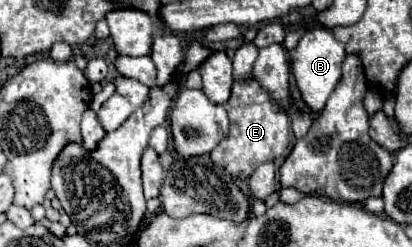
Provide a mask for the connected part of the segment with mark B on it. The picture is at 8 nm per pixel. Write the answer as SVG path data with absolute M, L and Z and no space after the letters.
M315 27L309 29L297 43L297 47L291 51L291 63L293 63L293 75L297 81L297 87L303 95L303 101L307 103L307 107L315 113L319 113L327 101L327 97L331 95L331 91L335 89L335 85L341 79L341 63L345 59L345 45L341 41L337 41L329 29L325 27Z

